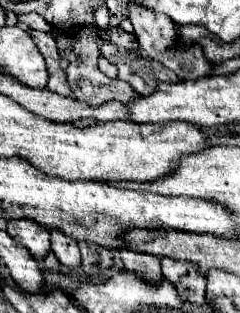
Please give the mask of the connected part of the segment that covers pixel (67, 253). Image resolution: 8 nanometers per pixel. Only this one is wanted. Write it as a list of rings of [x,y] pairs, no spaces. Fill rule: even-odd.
[[[52,230],[50,232],[50,242],[52,242],[52,252],[54,256],[68,268],[76,270],[80,266],[80,248],[78,244],[74,242],[74,238],[58,232],[58,230]]]

